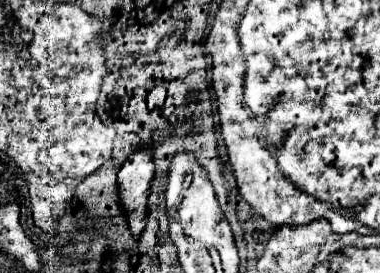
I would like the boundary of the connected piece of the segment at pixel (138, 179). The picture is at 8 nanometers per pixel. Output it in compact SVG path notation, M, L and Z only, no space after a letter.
M135 153L123 163L117 175L121 207L129 215L129 227L135 237L139 237L139 233L145 227L145 205L147 205L149 183L153 179L153 173L155 173L155 167L151 163L151 155Z

